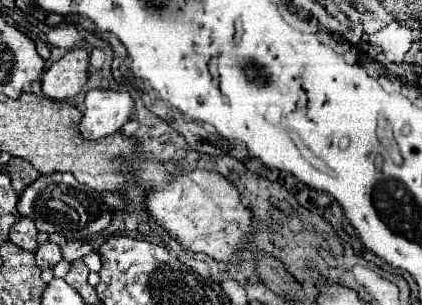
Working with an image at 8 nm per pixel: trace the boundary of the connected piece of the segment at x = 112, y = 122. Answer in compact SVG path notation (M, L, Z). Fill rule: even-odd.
M93 88L85 94L79 132L85 140L99 140L121 130L133 114L133 98L127 92Z

